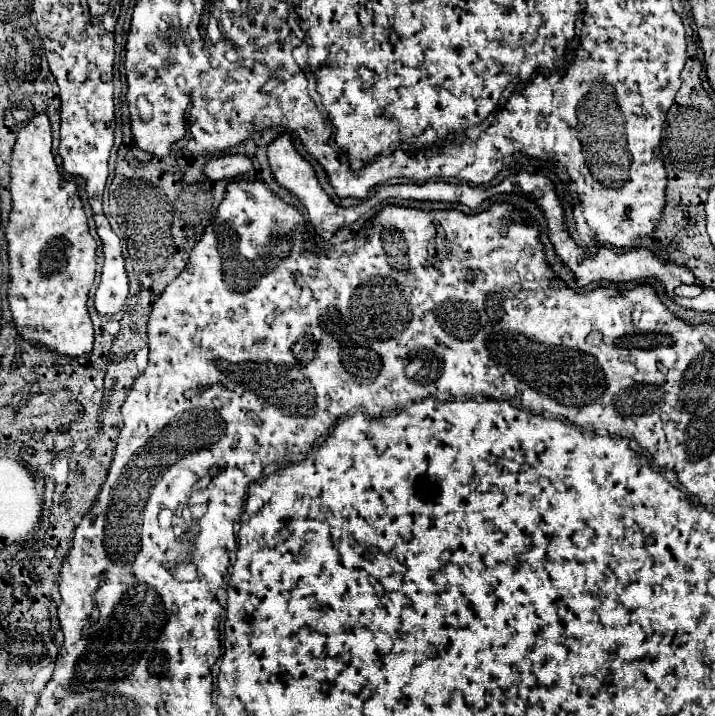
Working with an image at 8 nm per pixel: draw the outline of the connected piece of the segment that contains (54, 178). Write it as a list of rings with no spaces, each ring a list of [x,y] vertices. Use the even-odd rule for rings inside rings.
[[[38,113],[24,125],[18,133],[12,163],[10,163],[10,193],[12,193],[12,213],[6,225],[8,255],[10,255],[10,293],[8,303],[16,321],[18,333],[32,343],[44,343],[48,349],[78,357],[90,353],[94,347],[94,327],[86,309],[88,291],[96,275],[96,241],[90,235],[88,219],[84,213],[82,199],[78,195],[78,183],[66,179],[54,161],[50,151],[52,141],[52,123],[48,113]]]

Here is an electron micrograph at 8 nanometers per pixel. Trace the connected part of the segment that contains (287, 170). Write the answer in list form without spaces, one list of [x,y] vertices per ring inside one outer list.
[[[280,133],[280,135],[268,145],[268,161],[270,161],[270,167],[272,167],[272,173],[274,173],[276,181],[278,181],[282,187],[290,189],[290,191],[302,201],[302,205],[308,209],[310,221],[312,221],[316,233],[318,233],[324,241],[328,241],[340,227],[350,225],[350,223],[354,221],[354,217],[352,217],[352,207],[350,207],[350,209],[340,207],[340,205],[336,205],[336,203],[326,195],[326,191],[320,187],[320,181],[318,181],[318,175],[316,175],[312,163],[306,161],[306,159],[296,151],[294,141],[292,141],[292,137],[290,137],[288,133]]]

